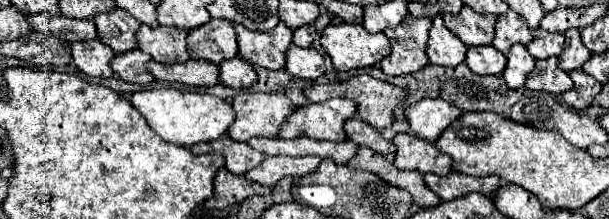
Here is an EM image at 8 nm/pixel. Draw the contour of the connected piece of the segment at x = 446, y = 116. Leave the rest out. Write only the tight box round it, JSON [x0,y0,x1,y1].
[404,99,460,143]

